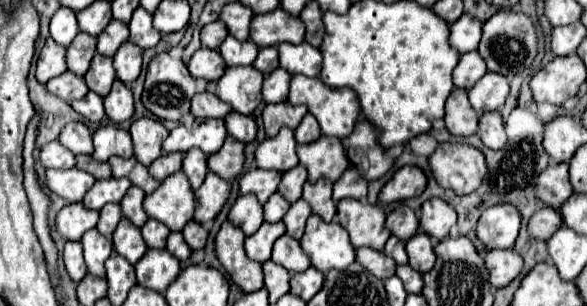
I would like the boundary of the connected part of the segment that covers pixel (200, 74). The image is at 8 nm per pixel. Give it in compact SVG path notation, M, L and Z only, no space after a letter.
M201 48L189 60L189 72L195 78L203 78L207 82L217 82L225 74L225 60L217 54L217 50Z

